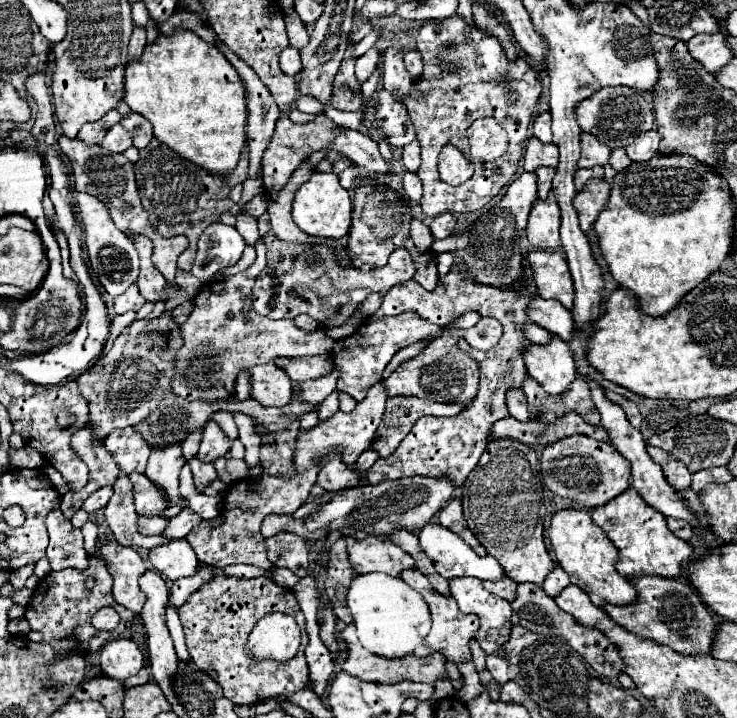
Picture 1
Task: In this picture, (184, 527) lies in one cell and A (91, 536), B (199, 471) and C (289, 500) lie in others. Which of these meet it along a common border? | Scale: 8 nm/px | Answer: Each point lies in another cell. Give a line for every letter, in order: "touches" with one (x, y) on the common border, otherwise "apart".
A: apart
B: apart
C: touches (192, 528)

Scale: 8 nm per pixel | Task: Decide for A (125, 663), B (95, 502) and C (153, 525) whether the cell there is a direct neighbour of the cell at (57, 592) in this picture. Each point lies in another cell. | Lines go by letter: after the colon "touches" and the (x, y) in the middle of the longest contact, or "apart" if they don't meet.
A: touches (108, 641)
B: apart
C: apart

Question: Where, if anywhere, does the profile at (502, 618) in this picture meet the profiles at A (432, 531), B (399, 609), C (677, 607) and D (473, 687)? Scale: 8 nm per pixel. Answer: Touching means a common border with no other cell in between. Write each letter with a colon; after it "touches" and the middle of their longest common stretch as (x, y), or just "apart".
A: touches (466, 576)
B: apart
C: apart
D: apart

